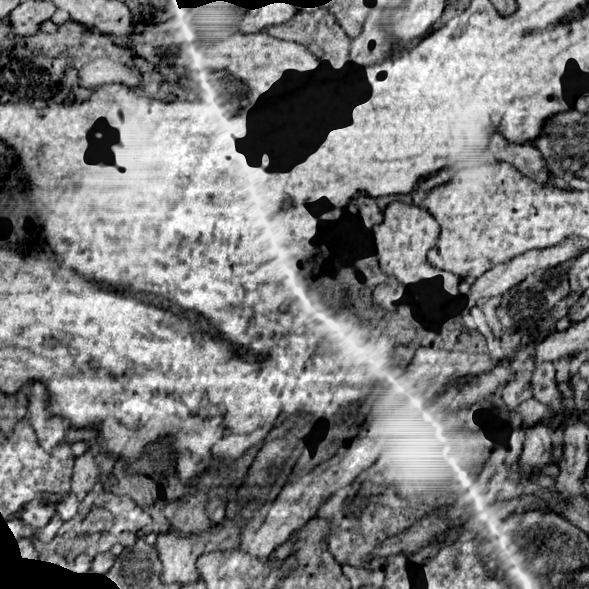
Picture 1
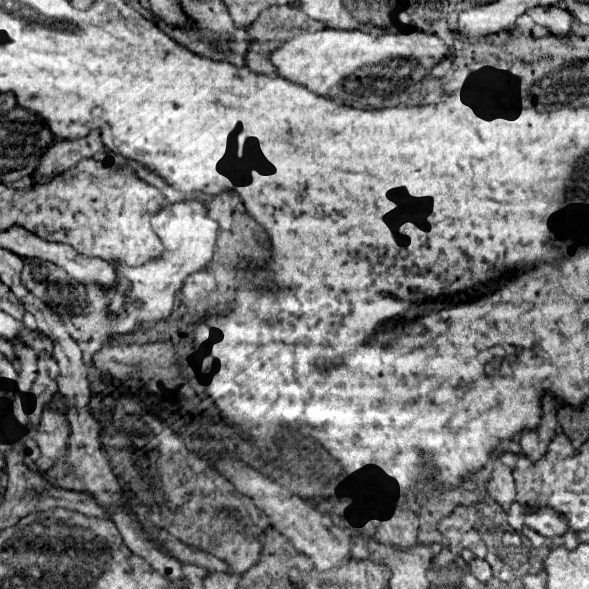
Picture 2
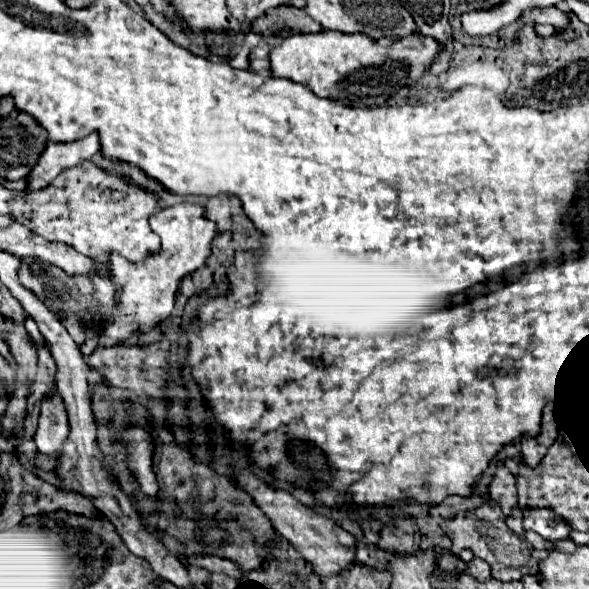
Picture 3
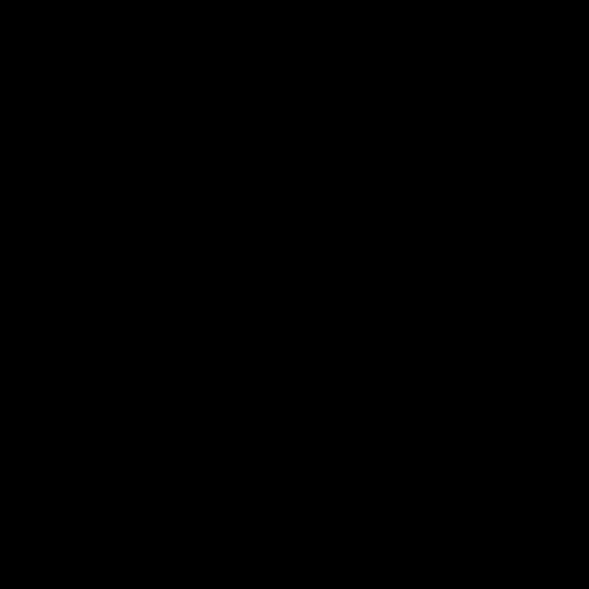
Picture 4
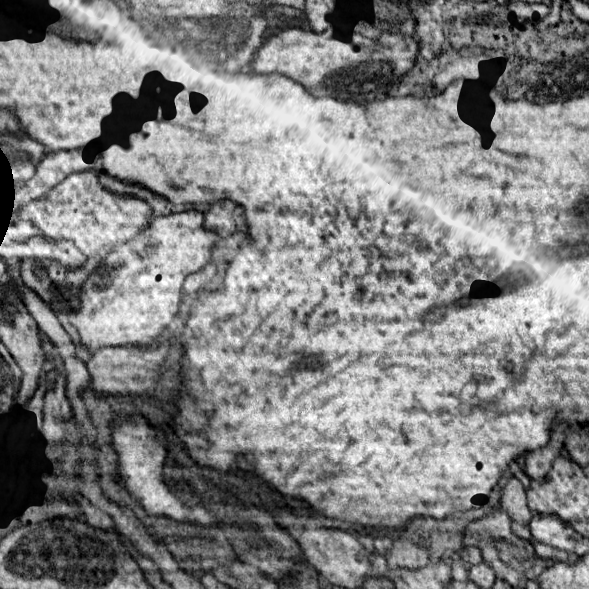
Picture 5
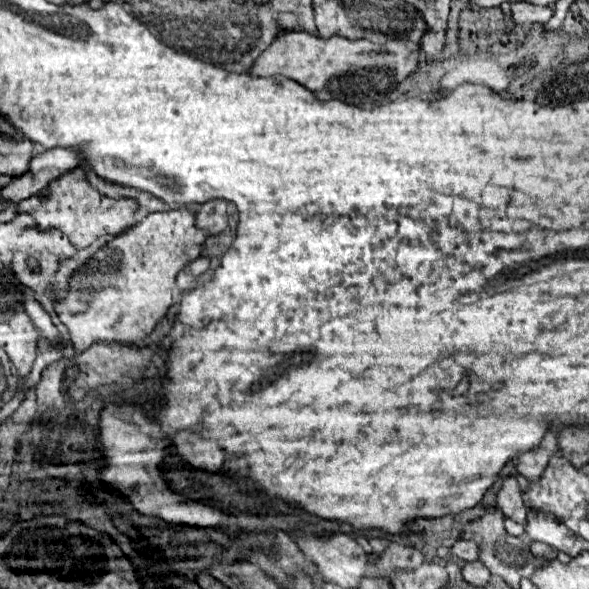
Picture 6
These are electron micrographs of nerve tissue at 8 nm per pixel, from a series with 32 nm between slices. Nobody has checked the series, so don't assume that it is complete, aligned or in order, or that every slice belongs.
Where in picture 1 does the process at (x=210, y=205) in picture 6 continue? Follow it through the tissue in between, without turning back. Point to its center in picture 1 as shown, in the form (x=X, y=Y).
(x=370, y=215)

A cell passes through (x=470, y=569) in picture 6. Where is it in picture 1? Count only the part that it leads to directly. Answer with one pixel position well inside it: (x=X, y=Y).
(x=100, y=564)

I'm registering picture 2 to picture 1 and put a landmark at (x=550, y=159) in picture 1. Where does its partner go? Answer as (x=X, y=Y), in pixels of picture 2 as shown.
(x=42, y=153)

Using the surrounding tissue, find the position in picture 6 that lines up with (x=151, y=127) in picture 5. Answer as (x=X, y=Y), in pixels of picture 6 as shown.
(x=145, y=123)

